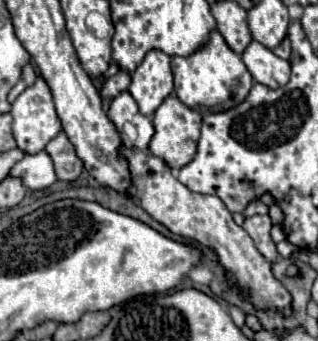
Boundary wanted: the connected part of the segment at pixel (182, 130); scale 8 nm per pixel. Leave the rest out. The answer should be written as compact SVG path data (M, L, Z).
M170 95L154 113L154 137L150 141L150 151L156 157L162 157L162 161L166 161L166 165L170 165L170 169L174 173L178 173L182 169L182 165L188 165L194 159L196 147L198 147L198 137L200 137L200 127L202 127L202 115L186 105L182 105L182 101L178 101L176 95Z

